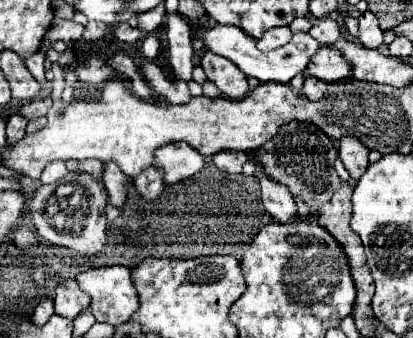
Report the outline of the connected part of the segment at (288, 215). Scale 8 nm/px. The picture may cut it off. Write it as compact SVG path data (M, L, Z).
M256 166L256 178L262 186L262 204L264 210L278 222L292 222L296 220L296 202L290 190L278 182L272 182L260 166Z

